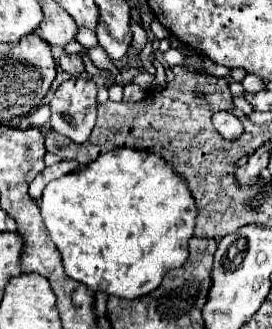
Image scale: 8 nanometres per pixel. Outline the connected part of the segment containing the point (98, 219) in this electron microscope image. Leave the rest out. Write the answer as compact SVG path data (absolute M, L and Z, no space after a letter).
M114 150L102 154L88 166L52 180L40 198L40 210L50 240L62 254L70 278L86 284L92 292L114 294L126 300L150 294L160 286L164 274L180 268L188 258L188 240L194 234L196 204L186 182L156 154L136 150Z

